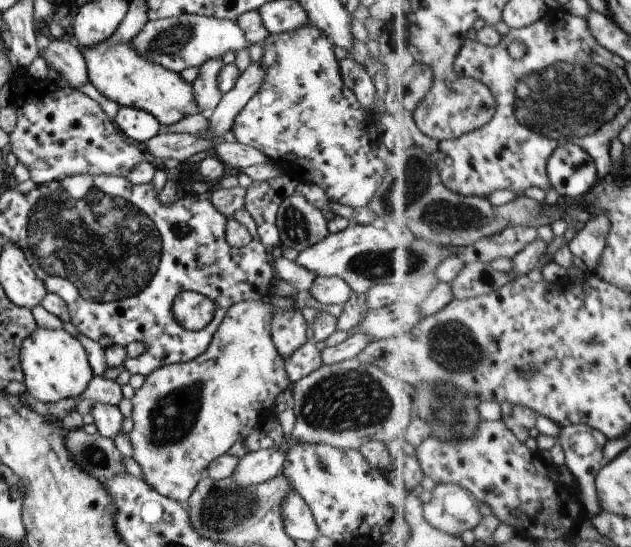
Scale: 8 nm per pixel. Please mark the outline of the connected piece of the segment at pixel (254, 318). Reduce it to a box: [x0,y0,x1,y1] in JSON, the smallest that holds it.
[128,299,291,506]

